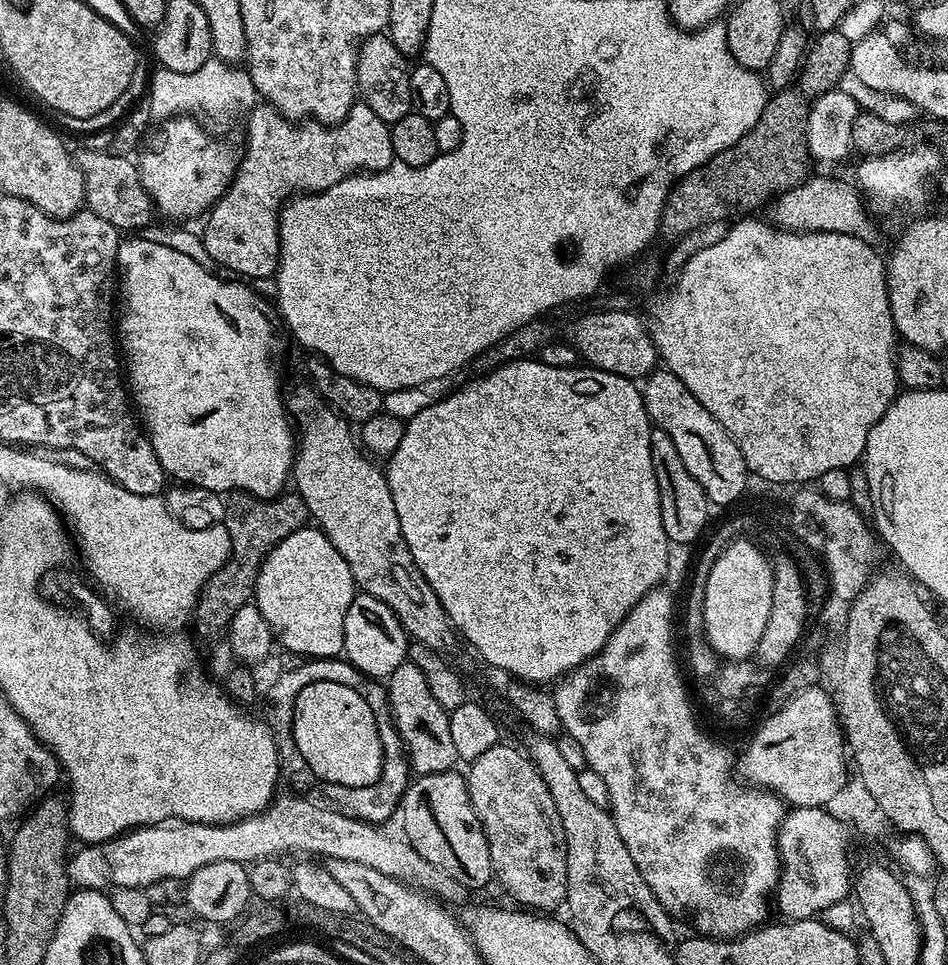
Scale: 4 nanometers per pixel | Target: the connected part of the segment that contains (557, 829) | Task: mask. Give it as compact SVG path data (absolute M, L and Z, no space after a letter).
M501 742L471 760L466 771L468 793L486 834L495 883L500 883L517 900L515 903L525 909L552 910L548 908L559 904L561 907L568 894L566 834L542 774L516 748Z

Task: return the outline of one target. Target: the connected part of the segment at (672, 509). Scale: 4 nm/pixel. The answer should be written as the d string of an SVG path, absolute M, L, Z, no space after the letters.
M653 427L650 434L650 462L654 462L654 478L658 478L658 498L662 510L662 526L666 530L669 541L676 544L692 544L704 532L708 524L708 508L710 501L702 486L686 470L678 449L674 447L674 441L666 430Z

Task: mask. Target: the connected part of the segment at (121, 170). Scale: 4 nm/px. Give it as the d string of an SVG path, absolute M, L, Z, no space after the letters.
M92 148L86 149L81 156L77 155L75 162L84 175L84 203L87 211L98 214L100 221L113 229L134 227L136 216L143 214L146 205L146 193L140 182L137 165L129 157L115 156L107 150L95 152Z

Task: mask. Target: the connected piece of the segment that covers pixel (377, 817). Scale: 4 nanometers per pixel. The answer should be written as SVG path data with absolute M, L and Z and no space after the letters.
M360 678L360 681L355 681L354 687L357 692L362 694L362 698L366 698L366 706L372 708L384 751L384 765L382 766L382 774L370 786L355 789L356 800L335 801L334 807L336 811L346 814L350 818L365 820L368 824L380 826L385 823L383 820L390 819L395 812L397 815L398 809L401 807L404 792L410 783L408 754L404 747L404 740L400 737L398 726L392 717L387 687L376 678Z

